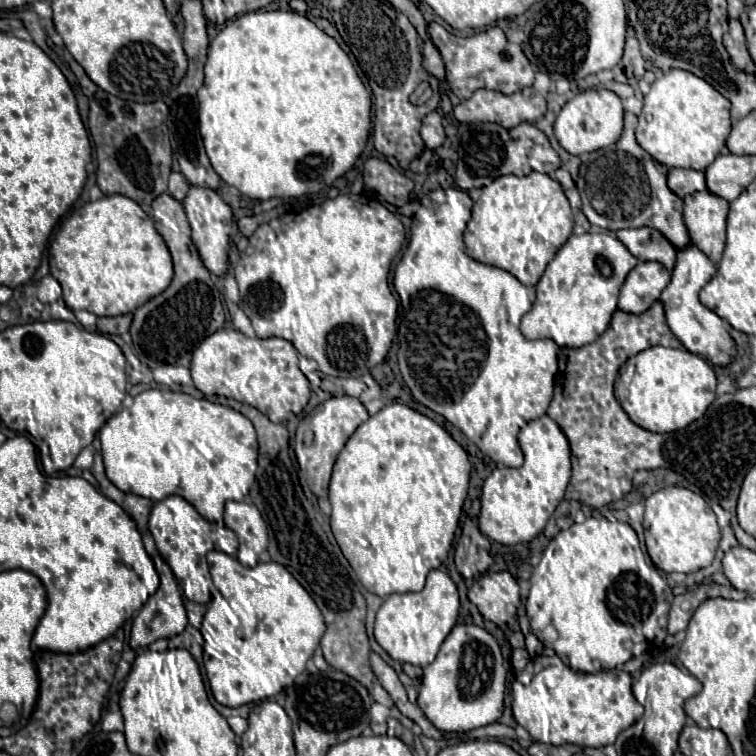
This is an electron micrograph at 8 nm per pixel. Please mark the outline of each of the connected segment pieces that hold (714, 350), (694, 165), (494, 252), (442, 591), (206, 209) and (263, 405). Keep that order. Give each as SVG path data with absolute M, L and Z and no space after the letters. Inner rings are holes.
M687 244L685 248L677 250L677 260L671 272L671 282L661 292L661 302L665 308L667 324L671 332L679 338L679 342L687 350L705 356L711 364L721 366L721 364L729 364L735 356L733 338L725 330L725 322L715 312L705 308L699 300L699 290L715 276L715 272L717 272L715 264L695 244Z
M649 69L641 80L642 88L631 86L632 97L622 100L624 115L631 112L637 116L636 140L657 162L669 168L705 170L725 146L731 130L731 104L711 84L703 82L703 78L697 78L691 72L669 70L663 76L659 72L659 69Z
M531 172L529 176L499 176L493 184L483 188L481 198L473 204L473 218L465 230L467 254L483 264L511 272L525 286L535 286L545 272L547 264L553 260L555 252L567 242L573 232L573 212L569 200L563 194L563 188L557 180L551 180L547 174Z
M431 570L427 584L415 594L391 594L383 600L375 620L377 644L397 662L413 666L429 666L443 640L449 636L459 614L459 594L455 582L441 570Z
M189 186L187 196L183 200L191 230L193 230L193 242L203 258L203 264L209 268L211 274L223 276L227 270L227 250L229 250L229 232L233 224L233 212L229 204L211 188L201 186Z
M221 328L215 334L207 336L191 358L191 378L195 382L195 388L201 390L205 396L218 395L227 398L235 398L239 402L245 402L249 406L255 406L259 412L267 414L273 422L283 422L293 414L299 414L307 402L309 402L309 380L297 366L297 350L291 342L283 338L247 338L235 328Z

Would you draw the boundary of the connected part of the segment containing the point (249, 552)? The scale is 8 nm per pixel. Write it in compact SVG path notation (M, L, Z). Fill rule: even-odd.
M227 502L225 524L237 534L237 560L243 566L255 566L259 554L267 550L267 526L259 510L249 502Z

